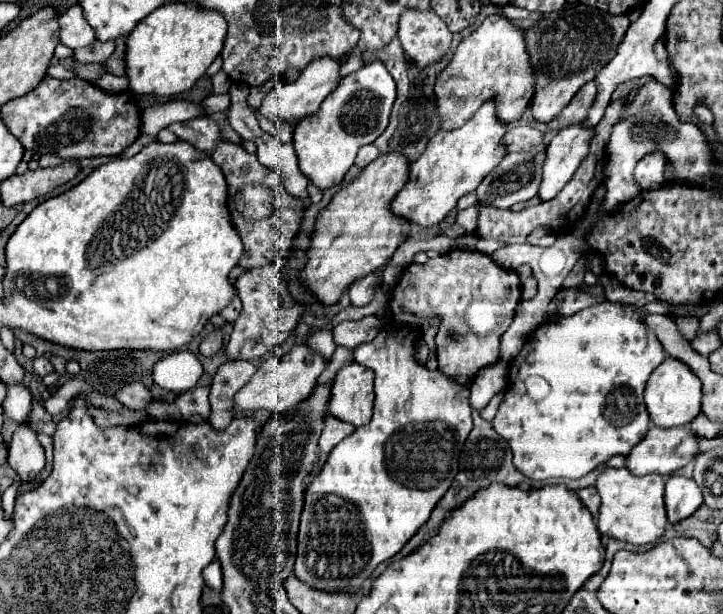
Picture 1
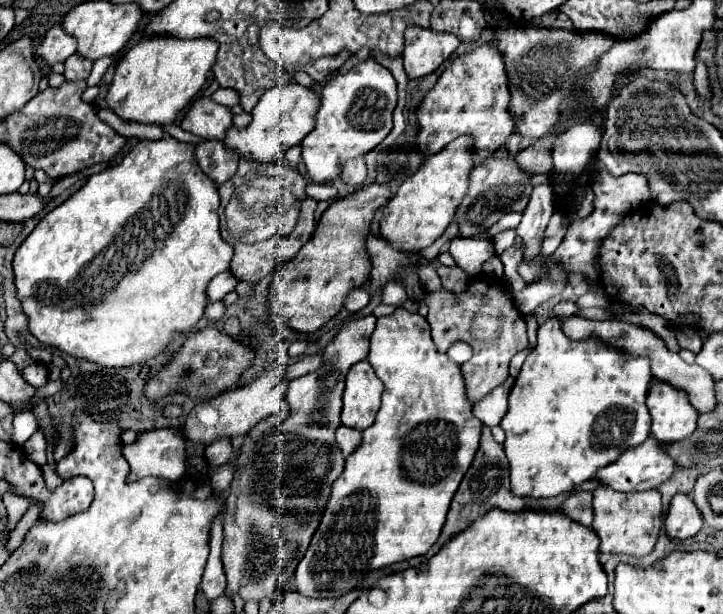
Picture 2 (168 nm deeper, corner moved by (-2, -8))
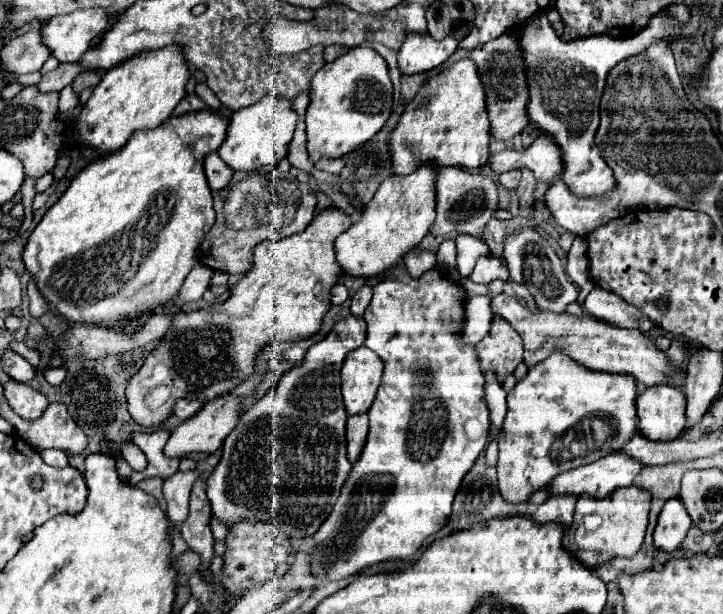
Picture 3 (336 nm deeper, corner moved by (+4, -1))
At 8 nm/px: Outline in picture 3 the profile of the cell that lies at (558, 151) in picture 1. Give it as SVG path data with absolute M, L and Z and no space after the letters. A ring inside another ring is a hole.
M526 226L526 228L514 230L514 234L506 234L504 236L504 258L510 270L510 278L524 284L530 290L538 308L546 308L550 312L564 312L570 302L576 302L578 298L576 284L570 282L554 248L542 234L538 234L536 228Z

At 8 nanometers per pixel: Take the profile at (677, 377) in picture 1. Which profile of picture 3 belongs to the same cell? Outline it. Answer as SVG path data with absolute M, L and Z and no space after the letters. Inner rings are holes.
M658 384L638 394L638 428L650 440L674 440L686 428L686 396L680 388Z

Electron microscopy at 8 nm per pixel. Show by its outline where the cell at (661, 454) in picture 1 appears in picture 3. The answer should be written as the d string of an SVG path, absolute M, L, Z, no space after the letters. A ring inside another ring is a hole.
M616 452L614 456L604 456L594 464L562 472L558 480L550 482L548 490L552 494L574 492L580 496L580 492L590 492L590 496L606 496L614 488L630 486L642 468L644 464L638 462L636 458Z

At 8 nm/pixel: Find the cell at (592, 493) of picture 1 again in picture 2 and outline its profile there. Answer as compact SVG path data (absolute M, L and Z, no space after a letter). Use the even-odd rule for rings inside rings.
M580 491L580 493L572 493L560 507L560 513L564 513L566 517L574 519L576 523L582 523L584 527L592 525L592 493L590 491Z

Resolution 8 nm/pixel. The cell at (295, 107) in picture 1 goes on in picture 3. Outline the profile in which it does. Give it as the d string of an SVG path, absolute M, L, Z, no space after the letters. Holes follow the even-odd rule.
M264 94L258 102L228 116L226 140L218 148L218 154L232 170L250 172L260 166L276 166L288 154L288 144L296 130L296 122L298 114L288 98L280 94Z

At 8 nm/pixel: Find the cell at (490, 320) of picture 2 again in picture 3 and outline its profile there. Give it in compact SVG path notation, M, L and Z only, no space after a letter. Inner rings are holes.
M500 316L492 318L490 334L474 348L478 352L482 372L494 372L500 380L506 378L506 374L514 372L524 354L522 336L518 336L518 332Z

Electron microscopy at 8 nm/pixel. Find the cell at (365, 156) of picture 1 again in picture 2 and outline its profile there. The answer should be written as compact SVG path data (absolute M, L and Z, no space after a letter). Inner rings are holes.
M362 157L348 159L348 161L342 165L340 179L342 179L346 185L360 185L360 183L366 179L366 163L364 163L364 159L362 159Z

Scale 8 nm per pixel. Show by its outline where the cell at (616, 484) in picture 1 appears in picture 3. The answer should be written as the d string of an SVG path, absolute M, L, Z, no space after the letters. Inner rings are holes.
M638 486L618 488L606 498L592 498L588 494L582 494L576 504L574 524L566 530L564 546L570 552L574 552L574 556L578 556L578 560L582 560L588 568L612 560L614 556L634 556L644 542L648 512L650 512L650 492ZM588 516L596 516L600 520L600 526L586 528L584 518Z

